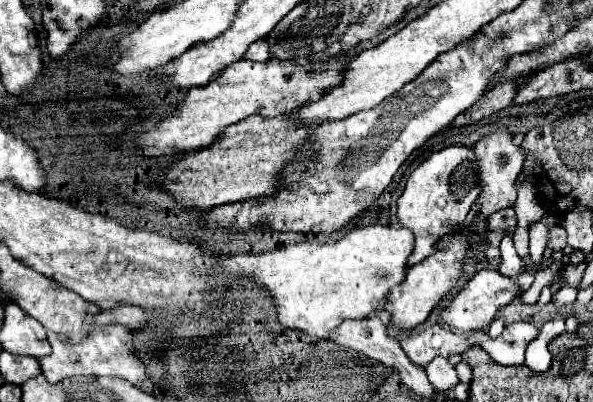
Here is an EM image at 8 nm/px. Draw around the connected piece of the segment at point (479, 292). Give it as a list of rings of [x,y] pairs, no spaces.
[[[481,269],[479,273],[473,275],[473,279],[459,291],[459,295],[447,305],[443,315],[439,317],[439,323],[451,325],[461,331],[487,331],[489,323],[495,317],[495,311],[501,305],[509,305],[513,297],[521,297],[523,289],[517,279],[505,277],[495,269]]]

